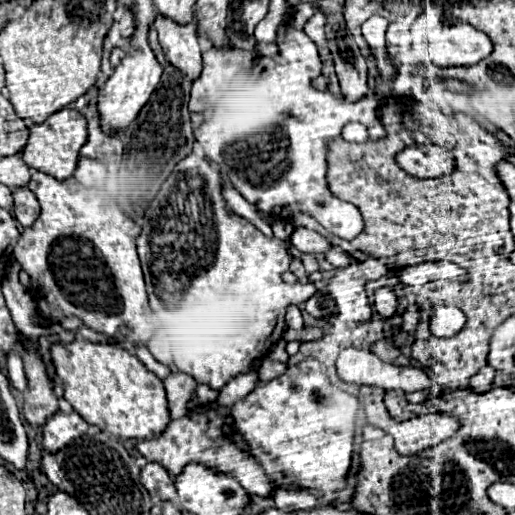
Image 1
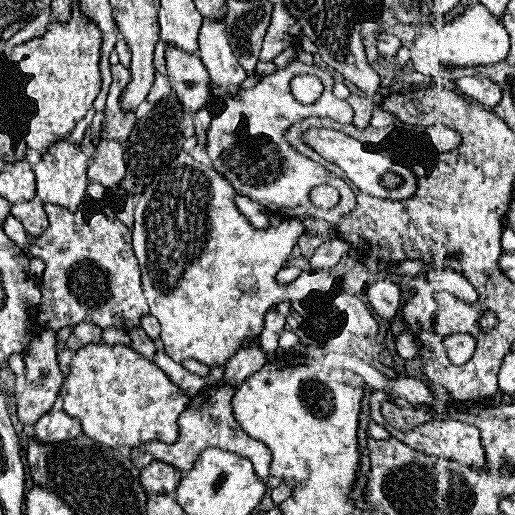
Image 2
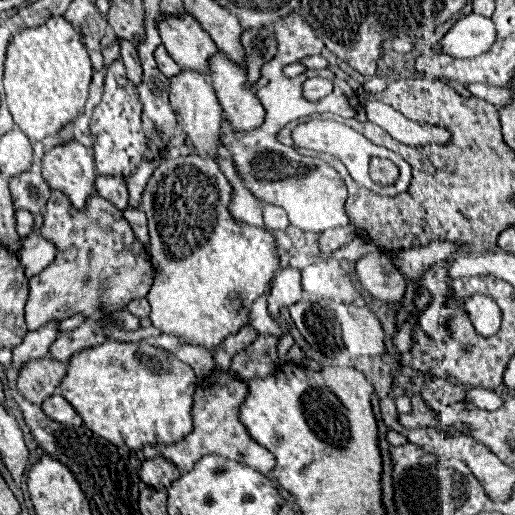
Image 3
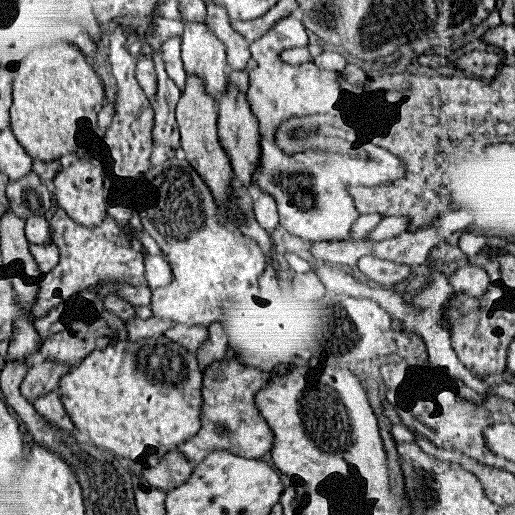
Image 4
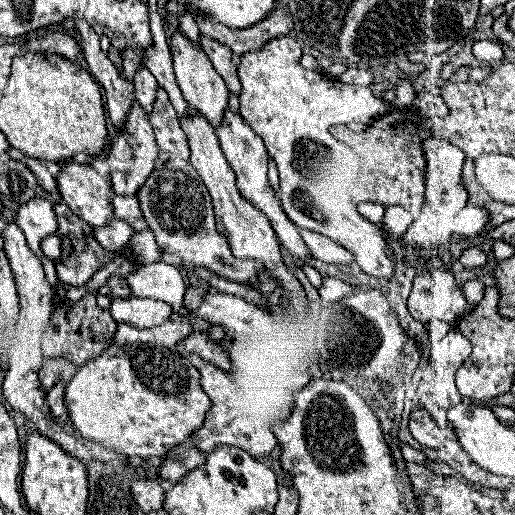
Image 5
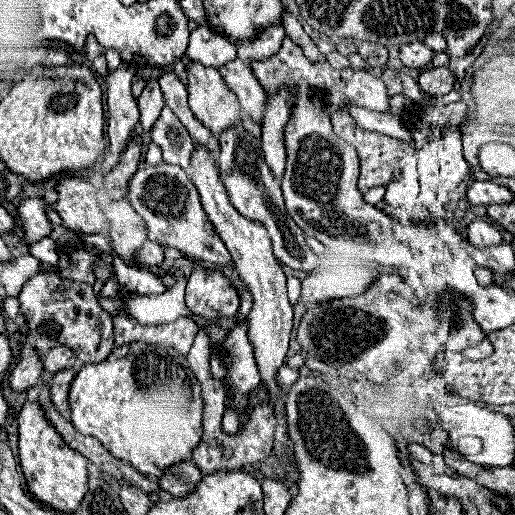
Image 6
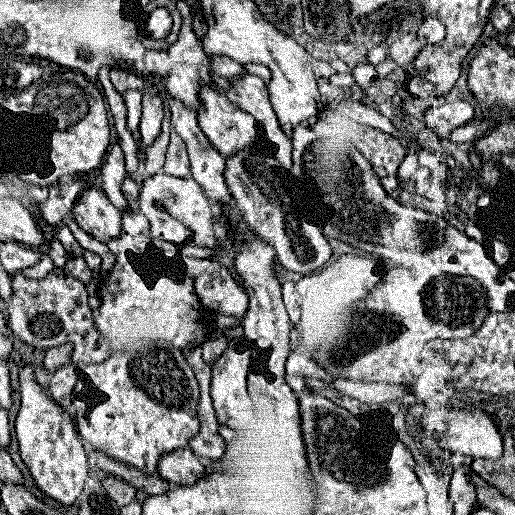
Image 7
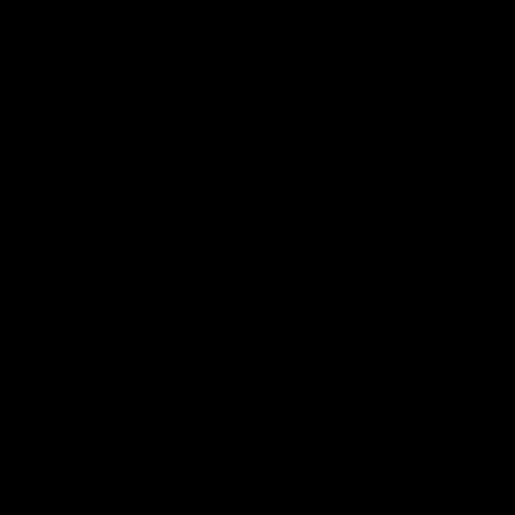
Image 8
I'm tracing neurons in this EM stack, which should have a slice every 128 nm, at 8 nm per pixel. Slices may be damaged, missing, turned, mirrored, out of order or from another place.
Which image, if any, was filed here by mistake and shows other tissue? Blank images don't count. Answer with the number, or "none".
none

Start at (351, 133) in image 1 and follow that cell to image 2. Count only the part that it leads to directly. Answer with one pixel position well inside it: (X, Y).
(363, 109)

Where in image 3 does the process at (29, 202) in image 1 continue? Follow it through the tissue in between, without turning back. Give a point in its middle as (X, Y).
(30, 192)

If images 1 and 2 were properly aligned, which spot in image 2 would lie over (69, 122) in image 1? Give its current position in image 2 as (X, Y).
(74, 140)

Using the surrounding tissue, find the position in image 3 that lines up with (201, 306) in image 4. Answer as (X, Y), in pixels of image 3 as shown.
(202, 308)

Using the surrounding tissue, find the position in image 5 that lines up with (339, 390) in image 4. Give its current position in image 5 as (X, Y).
(347, 400)

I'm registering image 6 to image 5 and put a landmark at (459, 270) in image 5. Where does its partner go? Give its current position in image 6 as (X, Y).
(472, 262)

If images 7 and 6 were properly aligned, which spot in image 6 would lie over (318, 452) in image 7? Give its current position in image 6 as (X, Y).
(312, 442)

